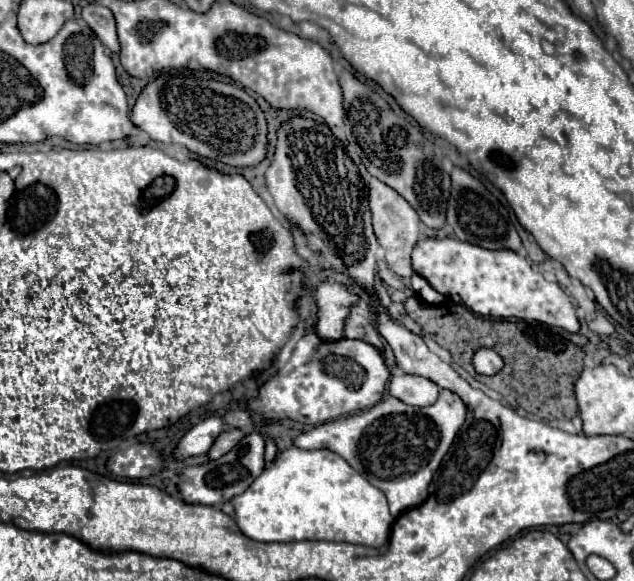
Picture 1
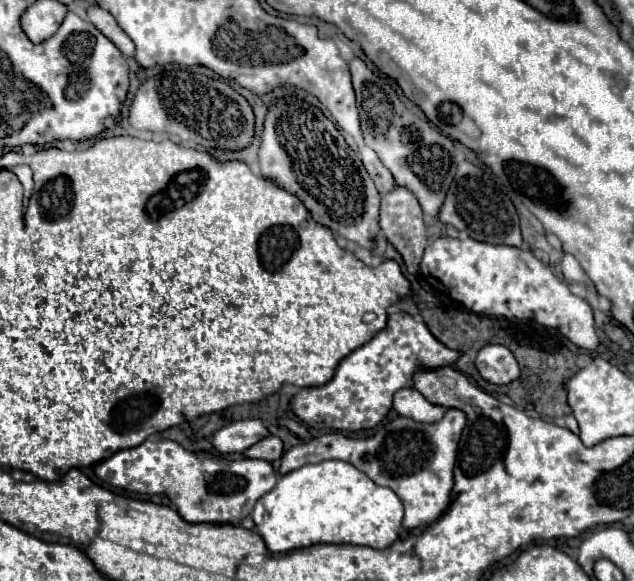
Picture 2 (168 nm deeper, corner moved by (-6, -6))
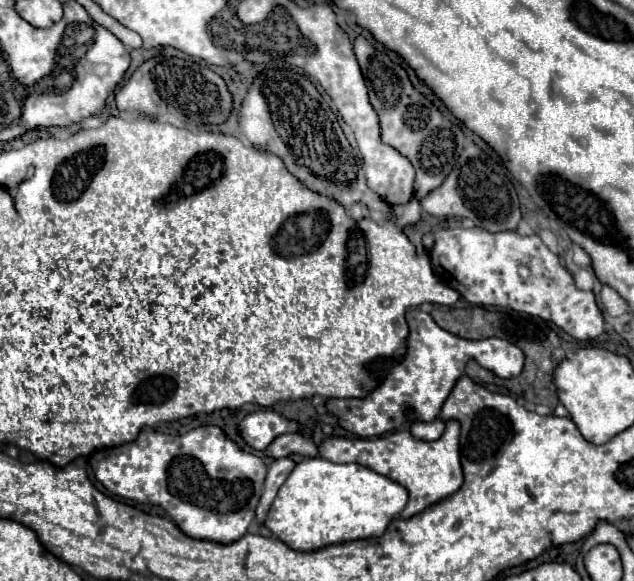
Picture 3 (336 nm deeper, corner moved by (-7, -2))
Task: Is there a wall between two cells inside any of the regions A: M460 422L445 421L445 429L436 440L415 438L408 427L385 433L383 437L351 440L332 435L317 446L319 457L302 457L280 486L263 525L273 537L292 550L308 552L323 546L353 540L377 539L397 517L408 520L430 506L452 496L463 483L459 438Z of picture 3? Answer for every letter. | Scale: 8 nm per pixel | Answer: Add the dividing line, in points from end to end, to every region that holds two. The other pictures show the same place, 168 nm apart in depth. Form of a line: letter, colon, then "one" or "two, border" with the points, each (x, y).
A: two, border (319, 457), (337, 462), (359, 463), (399, 483), (407, 492), (407, 502), (399, 516)

